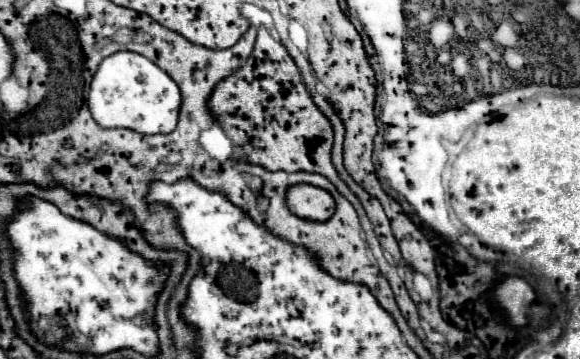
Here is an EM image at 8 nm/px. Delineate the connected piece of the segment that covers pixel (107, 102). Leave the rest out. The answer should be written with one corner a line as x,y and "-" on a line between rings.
117,51
105,57
95,71
87,103
93,119
101,127
119,127
147,133
147,127
141,125
151,121
175,121
175,111
179,111
179,99
181,95
177,83
155,63
139,53

